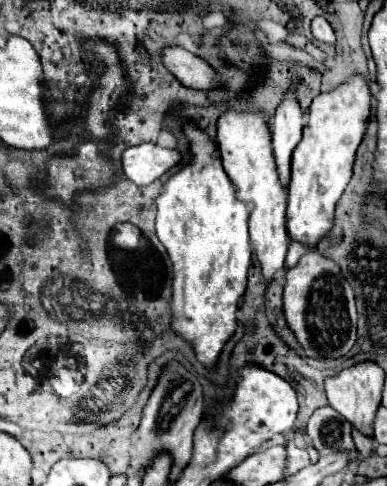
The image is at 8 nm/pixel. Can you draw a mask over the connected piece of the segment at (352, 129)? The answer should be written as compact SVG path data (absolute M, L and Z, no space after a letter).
M361 73L351 75L333 91L321 93L311 103L303 139L291 161L291 185L287 205L287 231L293 241L315 247L333 225L335 205L353 175L357 147L361 145L371 117L371 91Z

